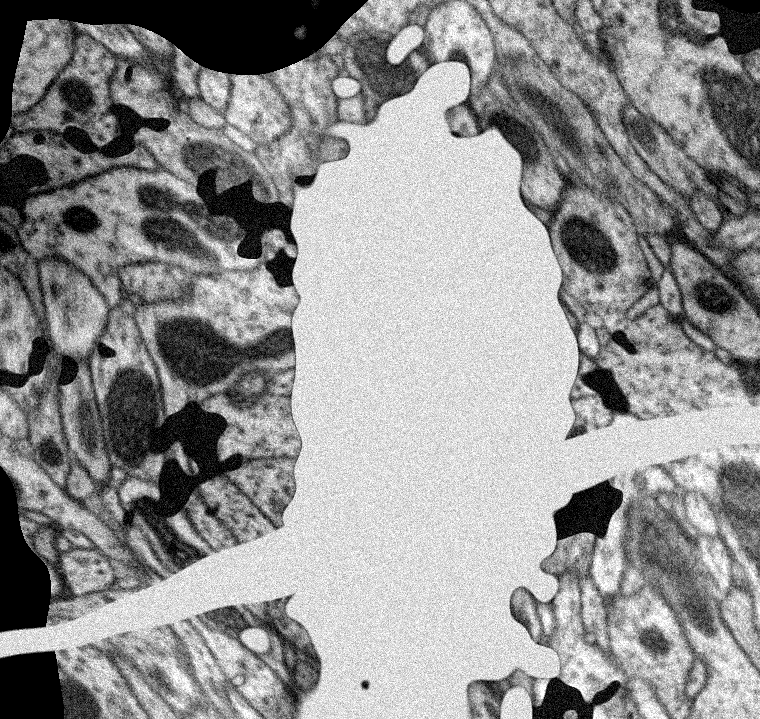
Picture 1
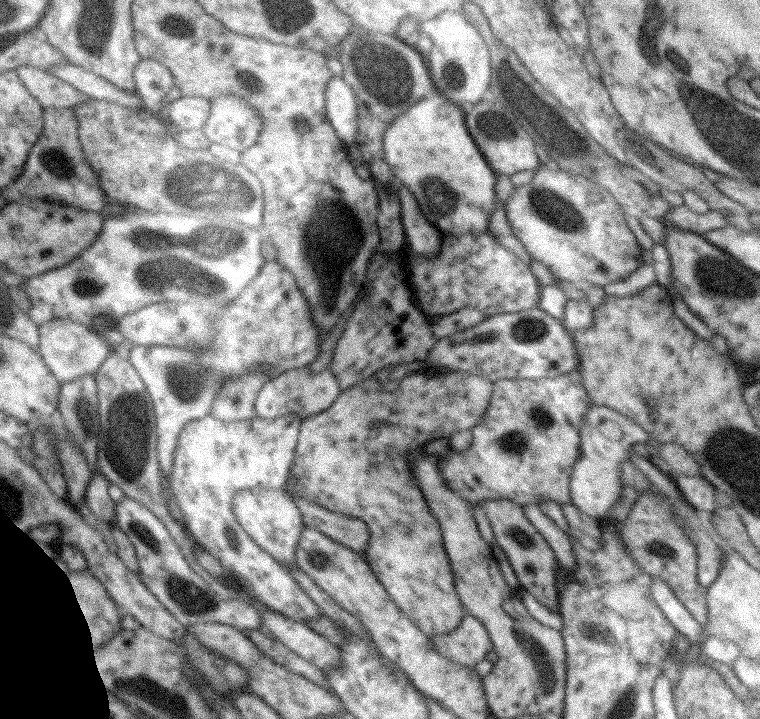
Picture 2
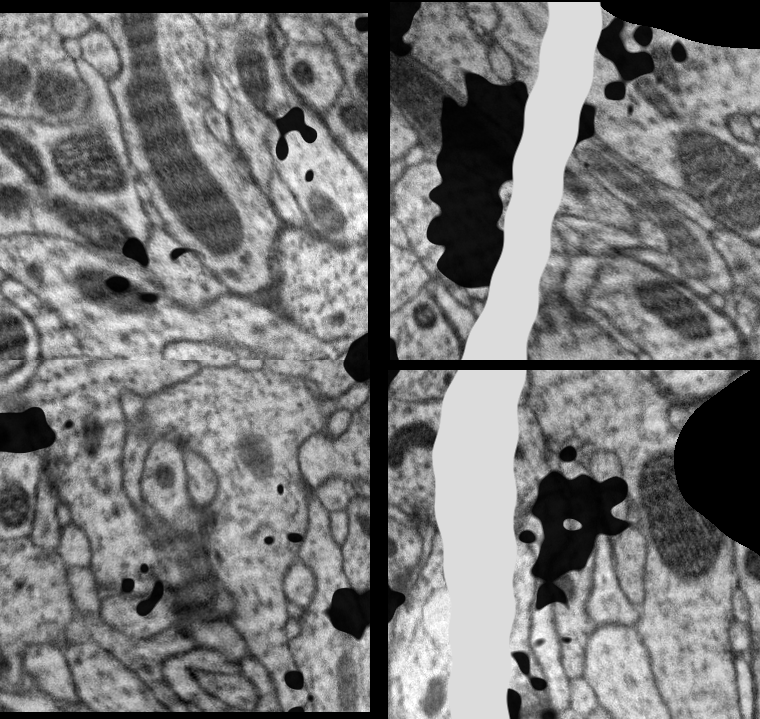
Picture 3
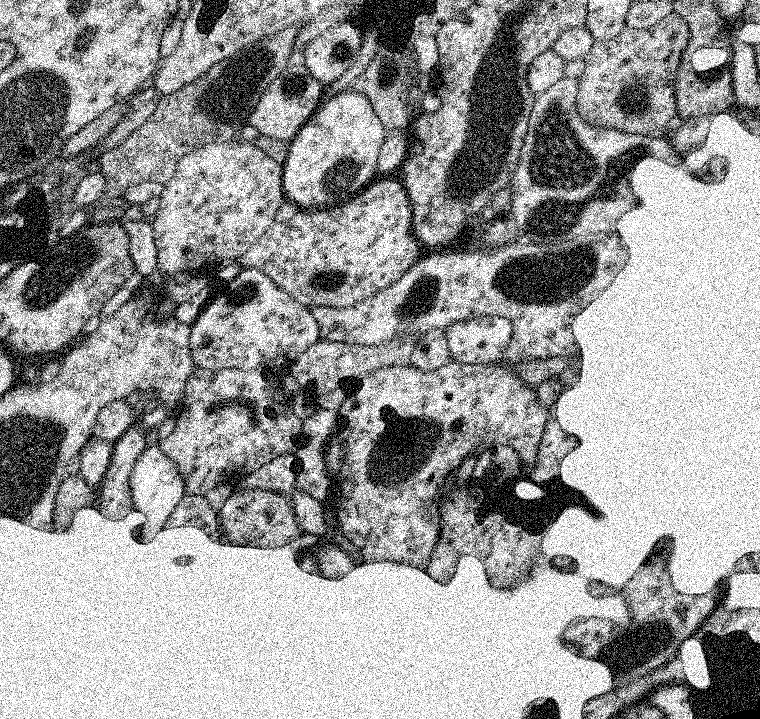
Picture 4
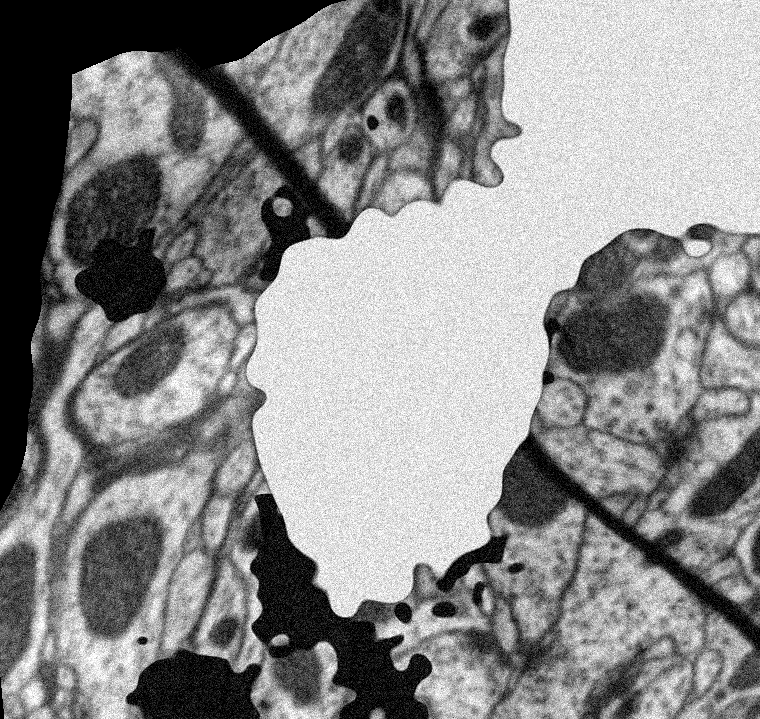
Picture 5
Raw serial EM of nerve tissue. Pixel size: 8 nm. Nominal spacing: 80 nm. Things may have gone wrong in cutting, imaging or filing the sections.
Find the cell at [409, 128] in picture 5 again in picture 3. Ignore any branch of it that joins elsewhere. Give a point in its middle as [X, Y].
[314, 75]

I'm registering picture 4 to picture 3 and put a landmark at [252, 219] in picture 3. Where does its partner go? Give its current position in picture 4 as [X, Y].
[424, 179]

